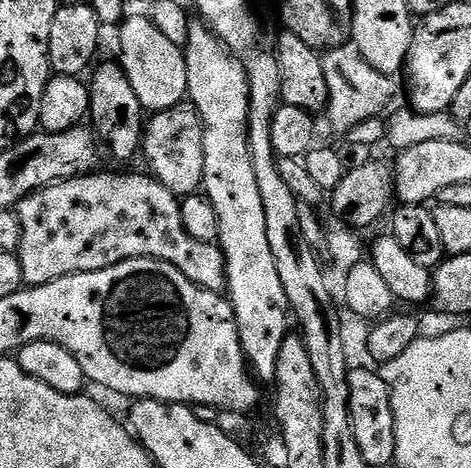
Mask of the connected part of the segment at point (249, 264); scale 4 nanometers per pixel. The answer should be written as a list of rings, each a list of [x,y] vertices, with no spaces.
[[[205,23],[191,26],[184,52],[188,100],[196,107],[204,131],[202,189],[220,223],[217,244],[226,260],[225,292],[234,309],[246,364],[259,382],[270,383],[276,375],[280,349],[288,336],[289,329],[286,328],[292,325],[292,314],[276,271],[276,259],[272,259],[272,247],[268,247],[264,203],[260,203],[260,187],[256,187],[256,171],[252,171],[252,155],[248,147],[248,75]]]

